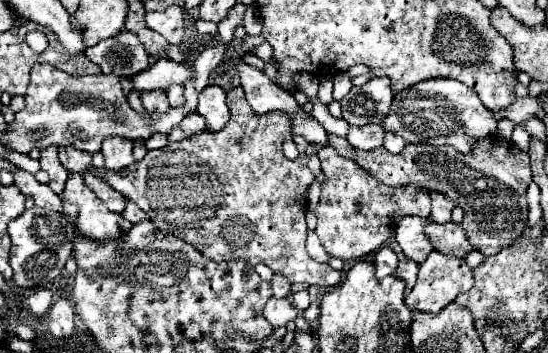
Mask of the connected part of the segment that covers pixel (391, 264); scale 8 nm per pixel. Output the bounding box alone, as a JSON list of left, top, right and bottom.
[374,246,398,278]

